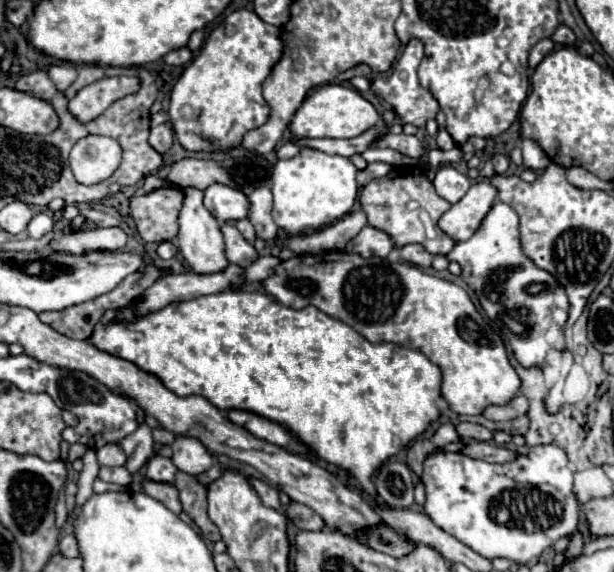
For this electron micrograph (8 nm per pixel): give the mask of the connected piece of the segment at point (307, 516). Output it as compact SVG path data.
M290 503L286 509L288 519L298 527L298 529L308 529L308 531L318 531L324 527L324 521L320 515L316 515L310 507L302 503Z

